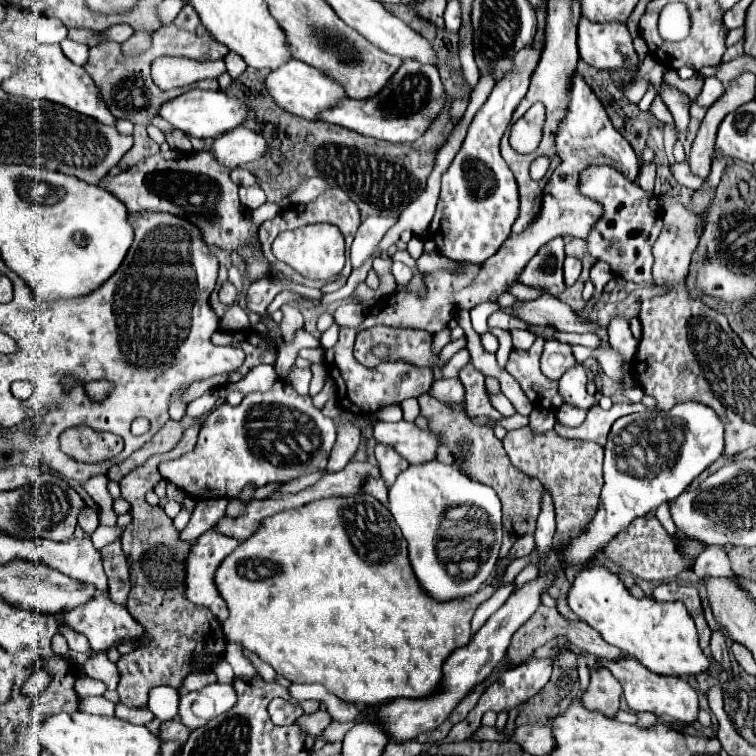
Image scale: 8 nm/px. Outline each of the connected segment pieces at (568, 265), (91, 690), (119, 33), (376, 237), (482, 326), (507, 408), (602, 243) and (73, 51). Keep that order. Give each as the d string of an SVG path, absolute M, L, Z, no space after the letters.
M565 257L563 273L565 273L565 285L573 285L581 275L581 261L577 257Z
M79 671L77 683L75 683L75 691L79 693L81 699L85 699L85 697L91 697L91 695L103 695L105 693L105 685L101 685L101 681L93 681L91 677L85 677Z
M113 25L111 29L103 31L103 35L105 35L107 39L111 39L111 41L117 41L117 43L123 43L123 41L127 41L127 39L129 39L133 33L135 33L135 31L133 31L129 25Z
M367 217L361 227L357 229L355 241L351 245L351 265L353 269L359 269L369 257L375 255L383 235L389 227L395 225L398 217Z
M481 303L481 305L477 305L475 309L471 309L471 323L473 323L473 329L475 329L479 335L483 335L483 333L489 331L487 319L489 319L489 315L491 315L493 311L497 311L497 309L499 309L499 305L495 305L495 303Z
M503 393L489 395L489 401L491 401L491 405L493 405L493 407L503 415L503 417L509 417L509 415L513 415L513 413L515 413L515 409L513 409L511 401L509 401Z
M587 167L579 177L579 189L583 195L599 201L605 209L601 221L593 225L587 245L589 253L613 267L613 273L625 281L633 283L651 283L653 285L653 243L657 241L663 229L663 217L657 209L655 195L647 195L637 183L625 179L619 171L603 167Z
M65 39L65 41L61 41L60 46L65 53L65 57L71 59L75 65L85 65L87 63L87 59L89 59L89 47L87 45Z

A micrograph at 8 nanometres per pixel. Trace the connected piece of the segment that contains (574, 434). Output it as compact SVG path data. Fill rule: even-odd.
M617 403L609 411L603 411L599 405L595 405L587 411L587 419L579 427L575 429L561 427L561 424L556 422L554 430L567 439L583 439L583 441L595 441L599 445L605 445L609 429L619 417L647 410L648 408L641 403Z

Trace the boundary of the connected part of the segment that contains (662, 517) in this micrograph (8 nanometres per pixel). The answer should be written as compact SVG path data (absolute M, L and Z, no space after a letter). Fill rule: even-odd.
M659 505L659 507L657 507L657 511L655 511L655 517L657 517L657 519L659 519L659 523L667 529L667 533L669 533L669 535L677 533L677 527L673 525L673 519L669 517L669 505Z

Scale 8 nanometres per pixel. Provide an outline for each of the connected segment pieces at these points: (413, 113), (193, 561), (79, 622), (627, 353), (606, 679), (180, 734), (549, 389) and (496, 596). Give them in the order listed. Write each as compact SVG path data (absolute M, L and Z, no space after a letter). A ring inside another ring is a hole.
M403 61L401 69L393 75L389 85L371 99L345 99L337 107L321 115L323 121L347 127L359 135L385 139L391 143L409 143L417 141L429 125L439 117L441 109L447 103L447 93L439 79L439 71L431 65L417 65L415 61Z
M209 529L207 533L203 533L195 543L193 543L193 549L189 553L189 561L187 561L187 597L189 601L197 603L197 605L203 605L207 609L211 609L211 613L223 623L227 619L227 605L223 601L223 597L219 595L217 591L217 585L215 585L215 571L217 567L221 565L221 561L231 555L235 551L235 547L239 545L239 539L235 537L229 537L229 535L221 535L221 533L215 533L215 529Z
M99 591L99 597L93 597L89 605L81 605L81 609L73 609L73 613L63 613L65 621L73 625L79 633L83 633L89 639L89 645L93 651L107 651L113 645L121 645L127 641L135 641L143 635L143 627L137 625L137 621L129 615L129 611L123 605L117 605L109 599L109 593Z
M613 317L609 325L609 345L625 359L631 361L637 353L639 341L631 335L629 321L625 317Z
M597 665L591 671L591 683L583 695L583 707L613 717L619 711L621 693L621 683L611 675L611 671Z
M171 719L171 721L165 721L161 723L161 733L159 737L165 741L165 739L173 739L173 741L179 741L181 745L189 739L191 735L191 729L185 727L179 719Z
M541 337L535 339L531 349L513 349L509 353L505 369L517 379L521 389L531 401L531 391L545 399L551 407L561 407L561 397L557 397L557 381L549 381L541 369L539 369L539 357L541 357Z
M511 581L511 583L503 585L503 587L499 587L485 603L479 605L479 609L475 611L475 615L473 615L473 619L471 619L471 633L473 633L473 635L475 635L477 629L481 629L483 623L507 601L507 597L513 593L513 589L515 589L515 583Z

